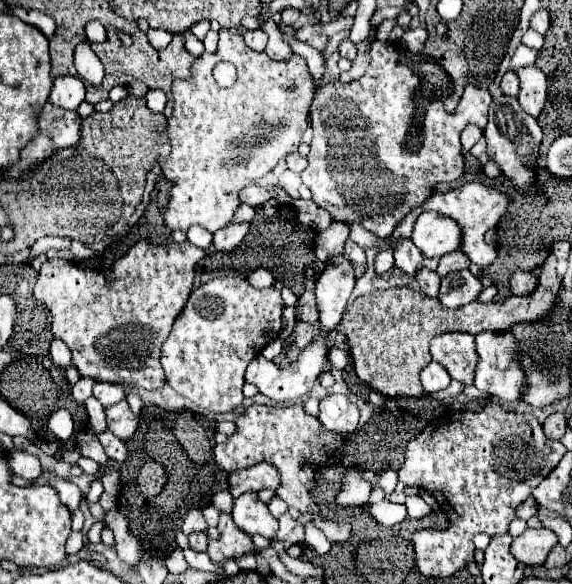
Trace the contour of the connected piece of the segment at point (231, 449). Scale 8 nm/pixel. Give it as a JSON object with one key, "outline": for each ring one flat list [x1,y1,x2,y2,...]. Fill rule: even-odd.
{"outline":[[252,404,246,410,246,414,240,416,236,426,238,426,236,434,232,434,224,444,216,444,214,448,216,464,230,474,238,468,268,462,280,472,280,488,276,490,276,494,288,506,298,508,300,512,318,512,318,506,310,496,316,470,308,470,304,468,304,464,312,462,314,468,326,468,334,462,340,462,344,440,336,438,336,434,328,436,324,426,320,426,320,420,308,416,300,404,294,406]]}

